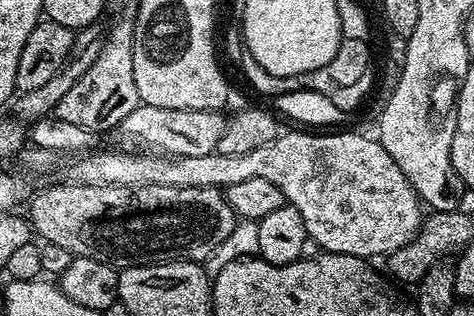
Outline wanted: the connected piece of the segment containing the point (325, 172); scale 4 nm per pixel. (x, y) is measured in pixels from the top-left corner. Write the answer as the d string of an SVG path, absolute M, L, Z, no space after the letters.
M307 129L284 130L269 145L261 145L261 149L253 149L250 153L221 153L210 151L205 157L156 157L151 153L130 153L126 150L98 150L88 157L80 158L71 167L70 182L85 185L173 185L177 189L197 189L198 187L218 187L226 189L229 185L237 185L240 181L249 181L252 177L265 177L265 181L273 181L277 189L281 189L284 200L301 213L301 221L305 221L307 238L316 248L333 255L352 255L368 261L375 261L378 255L389 257L397 249L409 245L413 237L425 222L425 207L419 194L409 185L405 173L385 153L378 138L366 139L363 135L354 135L351 131L343 131L340 135L331 133L312 133Z

